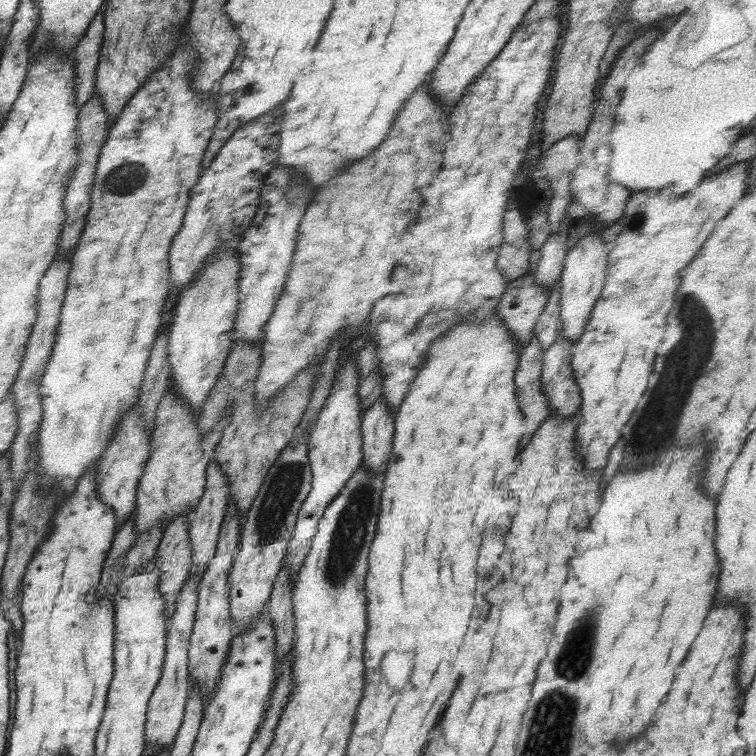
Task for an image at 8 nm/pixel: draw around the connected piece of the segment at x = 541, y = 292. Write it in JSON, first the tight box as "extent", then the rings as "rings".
{"extent":[496,272,550,348],"rings":[[[528,272],[510,281],[496,312],[504,319],[520,348],[530,344],[535,326],[550,297],[549,290]]]}

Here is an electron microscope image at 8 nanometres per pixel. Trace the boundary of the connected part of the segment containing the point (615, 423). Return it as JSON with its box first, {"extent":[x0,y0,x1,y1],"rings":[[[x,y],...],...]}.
{"extent":[571,162,748,468],"rings":[[[748,162],[734,164],[734,166],[730,166],[728,170],[716,174],[716,176],[710,176],[708,180],[716,180],[714,186],[710,186],[710,182],[704,182],[704,184],[700,184],[698,188],[690,190],[688,194],[680,196],[680,200],[678,200],[678,198],[672,198],[672,196],[668,196],[668,194],[664,194],[662,190],[660,190],[660,192],[658,192],[658,190],[640,191],[638,194],[634,194],[634,196],[630,198],[630,202],[625,206],[624,218],[626,218],[626,222],[624,222],[624,220],[618,222],[618,224],[622,224],[622,232],[620,232],[618,236],[616,235],[616,238],[611,242],[610,260],[607,264],[607,284],[595,308],[591,310],[591,318],[587,322],[584,334],[576,340],[571,348],[571,367],[575,373],[576,382],[579,383],[580,390],[584,390],[584,410],[580,410],[579,414],[580,425],[575,450],[579,457],[582,456],[582,458],[584,458],[584,464],[586,464],[588,468],[602,468],[602,466],[606,466],[610,448],[620,440],[620,430],[622,430],[622,426],[630,420],[630,416],[632,416],[632,412],[634,412],[638,400],[642,398],[644,390],[648,388],[648,378],[650,378],[650,374],[652,374],[652,362],[654,362],[654,358],[656,358],[656,348],[658,348],[660,342],[662,342],[662,332],[664,332],[664,326],[666,326],[666,318],[668,318],[668,312],[670,312],[670,308],[672,308],[674,296],[676,296],[678,286],[680,286],[680,276],[678,276],[678,272],[680,272],[684,266],[688,266],[688,264],[692,262],[692,258],[696,256],[696,252],[702,248],[702,244],[708,240],[708,236],[710,236],[712,230],[716,228],[716,222],[722,220],[726,214],[732,214],[732,204],[734,204],[738,198],[744,198],[742,194],[748,194],[748,188],[746,188],[746,182],[748,182]]]}

